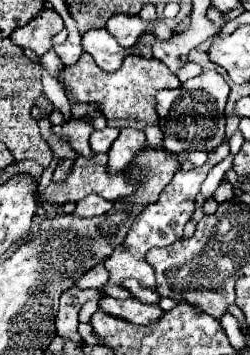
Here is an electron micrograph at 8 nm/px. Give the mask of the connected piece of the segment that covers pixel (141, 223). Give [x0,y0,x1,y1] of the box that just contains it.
[103,141,229,289]

